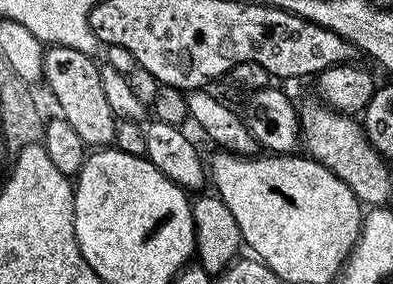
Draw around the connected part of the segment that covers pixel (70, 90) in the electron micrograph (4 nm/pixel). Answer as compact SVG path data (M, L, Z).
M50 45L43 60L43 82L49 85L57 101L60 117L79 134L86 147L105 148L117 137L118 117L103 92L98 63L88 58L85 50L70 46Z

